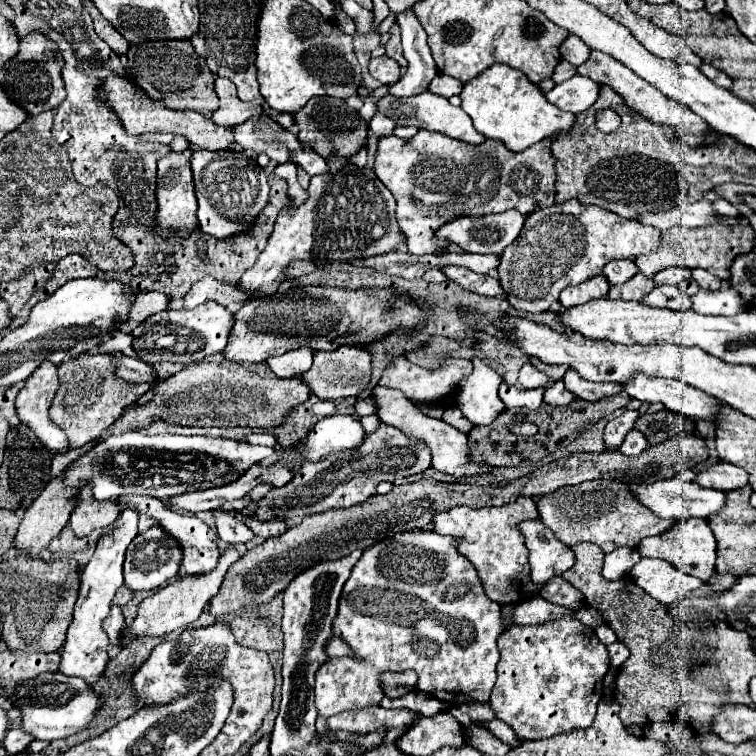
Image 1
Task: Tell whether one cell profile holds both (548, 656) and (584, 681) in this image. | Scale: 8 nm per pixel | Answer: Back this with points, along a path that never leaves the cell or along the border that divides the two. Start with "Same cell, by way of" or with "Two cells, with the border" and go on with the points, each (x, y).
Same cell, by way of (567, 670)

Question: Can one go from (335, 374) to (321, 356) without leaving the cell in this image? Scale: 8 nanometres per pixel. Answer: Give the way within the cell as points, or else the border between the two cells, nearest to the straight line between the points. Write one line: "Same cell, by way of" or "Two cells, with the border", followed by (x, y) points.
Same cell, by way of (329, 366)

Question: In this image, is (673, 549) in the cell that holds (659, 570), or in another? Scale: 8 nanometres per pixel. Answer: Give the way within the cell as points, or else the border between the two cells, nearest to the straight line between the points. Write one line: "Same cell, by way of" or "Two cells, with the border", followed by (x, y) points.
Two cells, with the border (641, 557), (663, 559), (676, 569), (707, 582)

